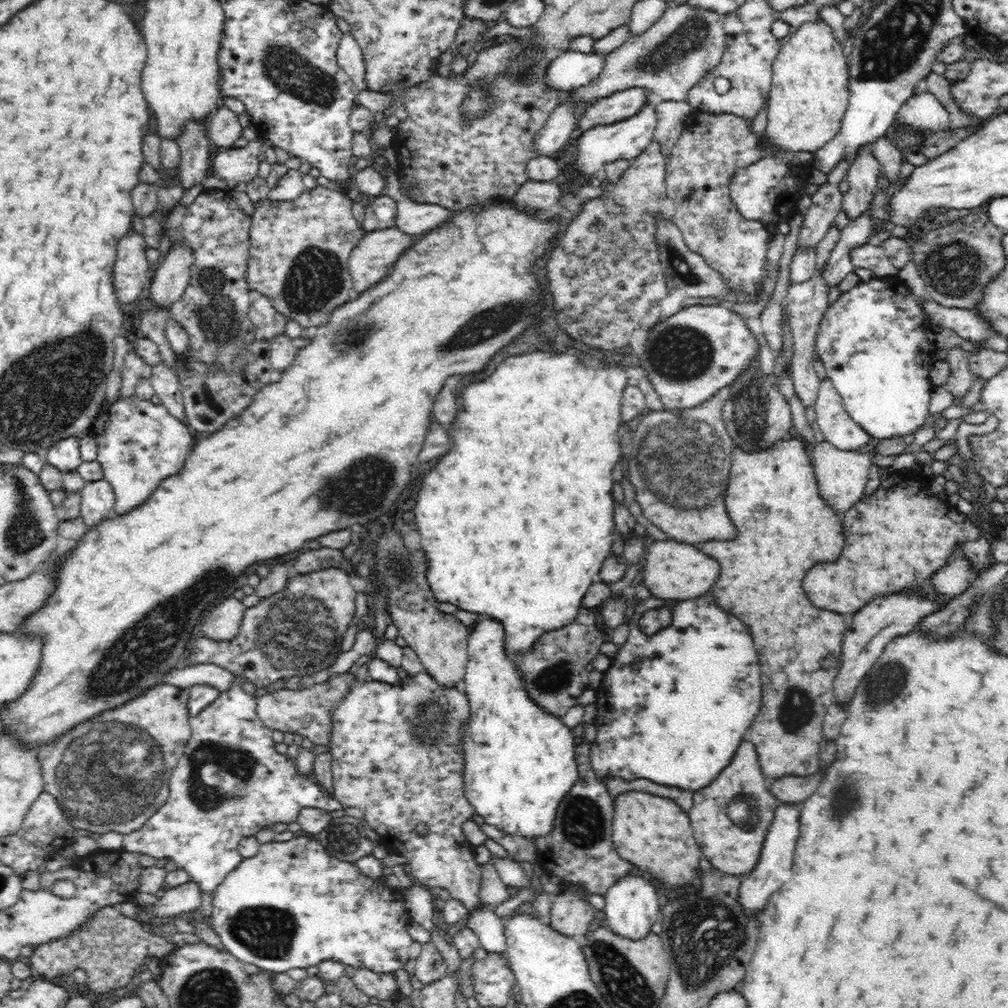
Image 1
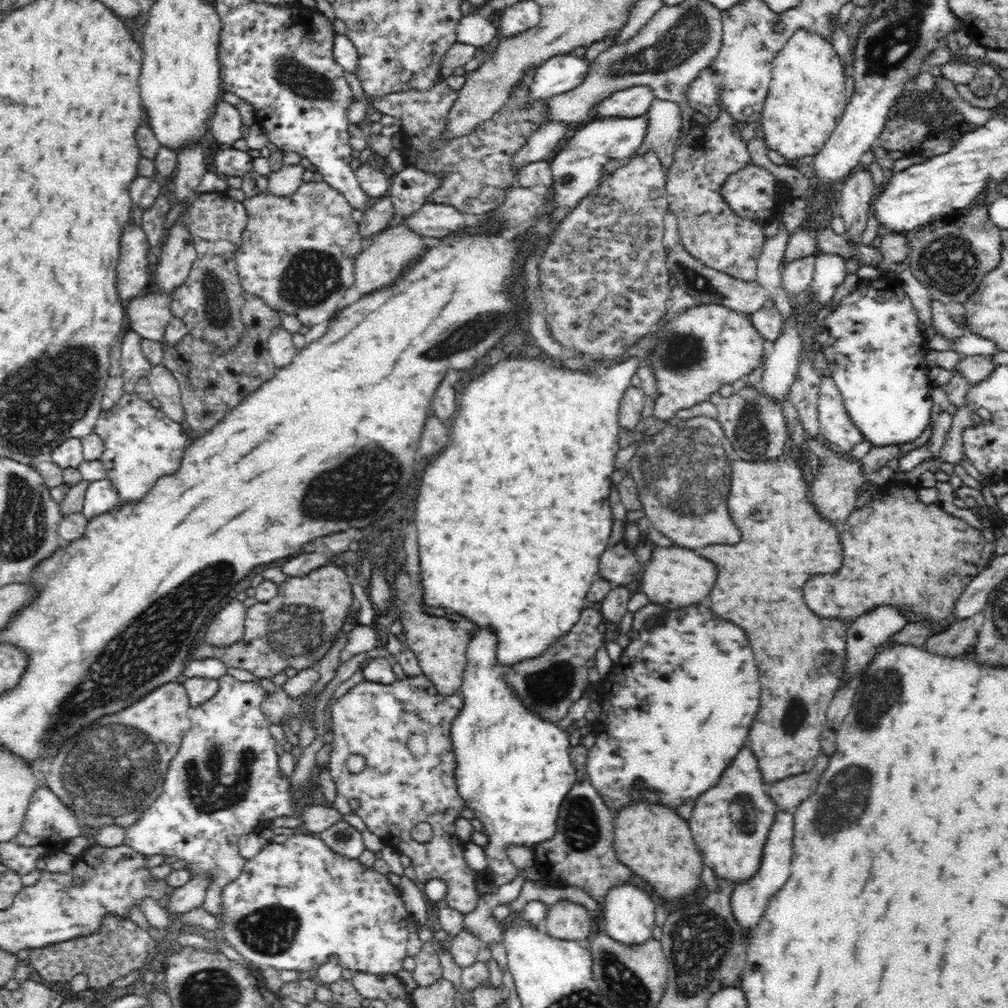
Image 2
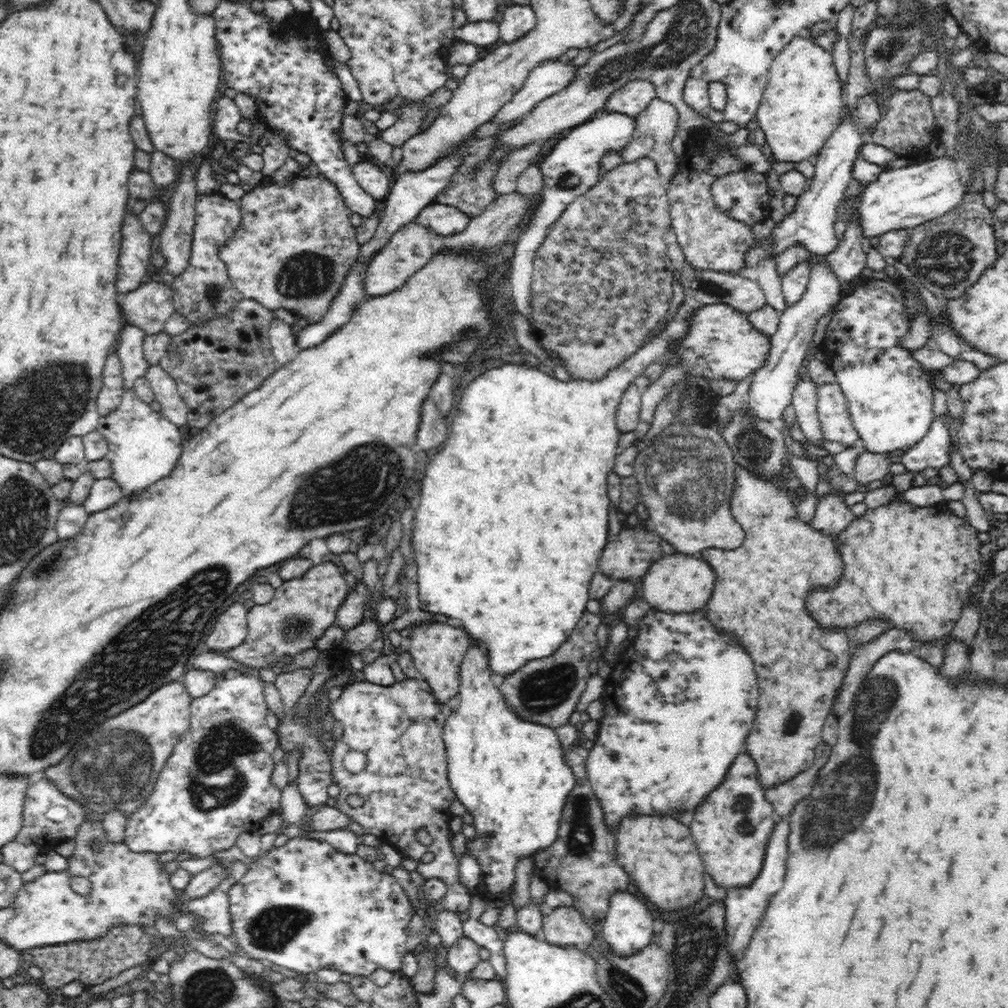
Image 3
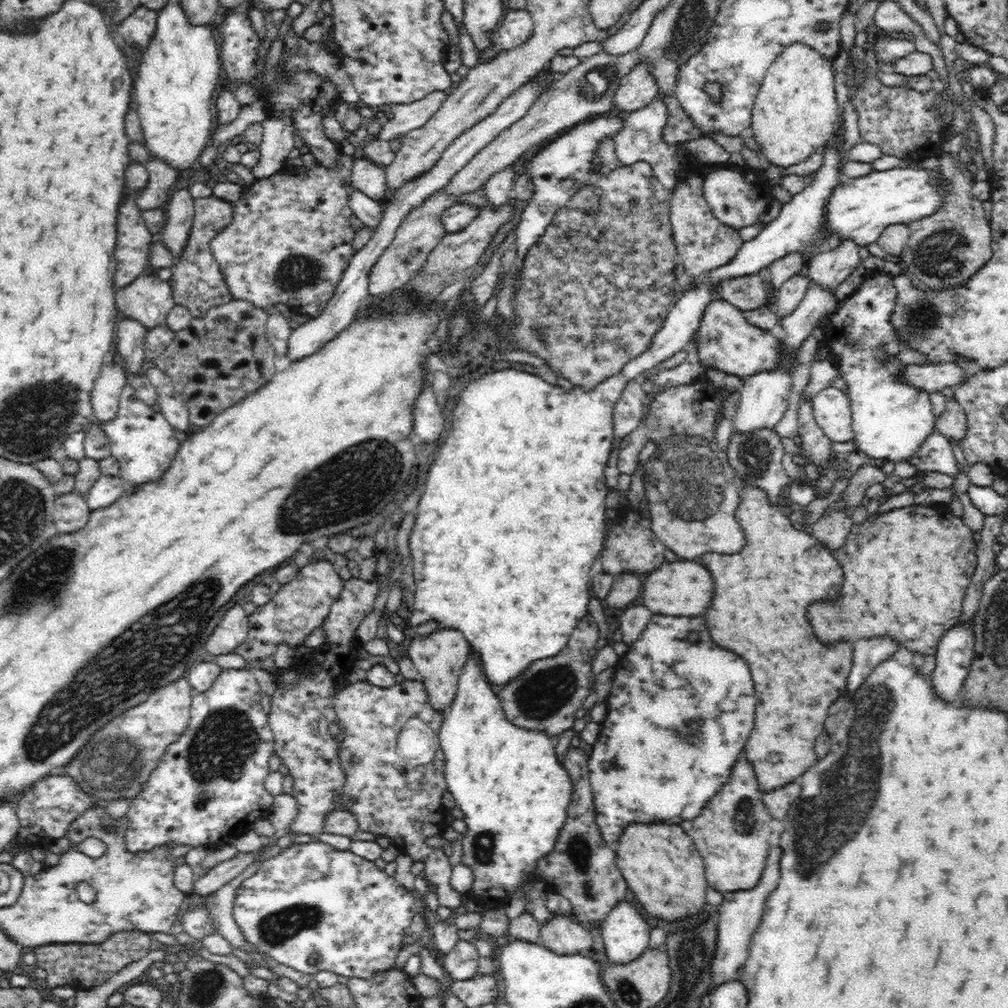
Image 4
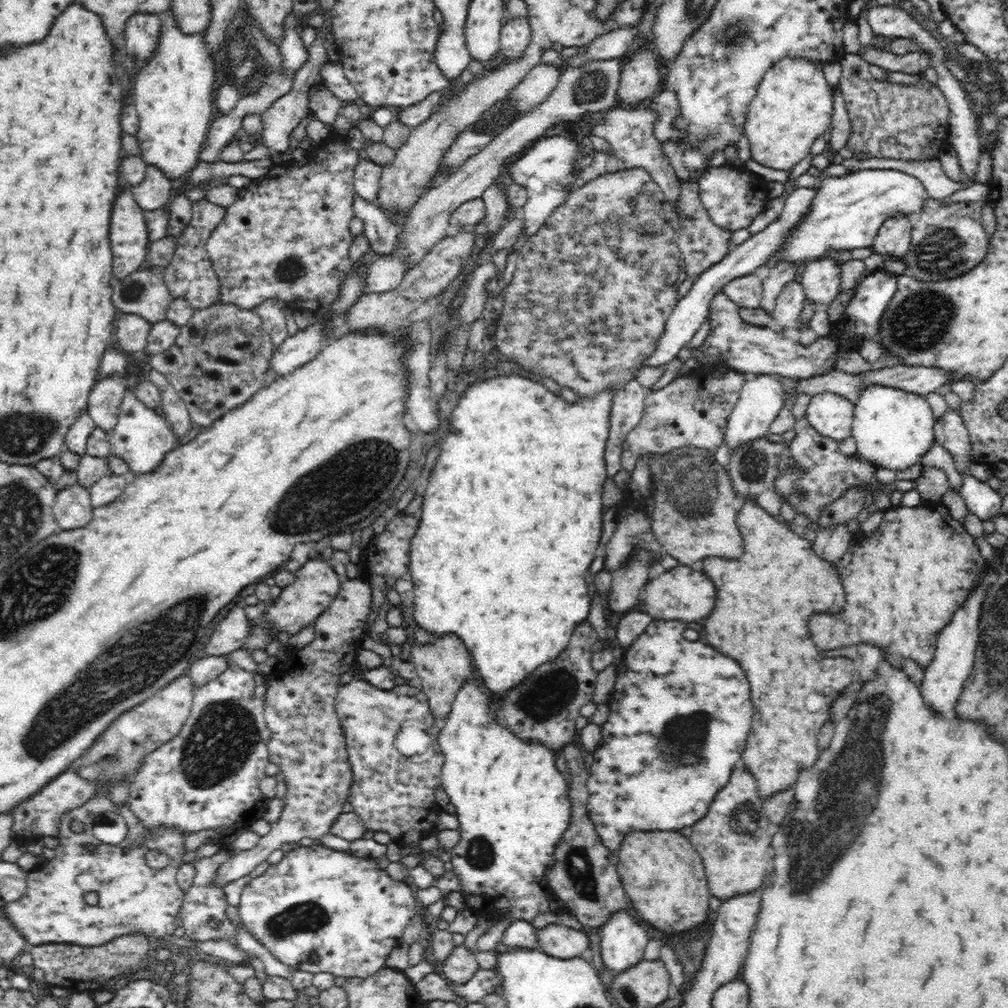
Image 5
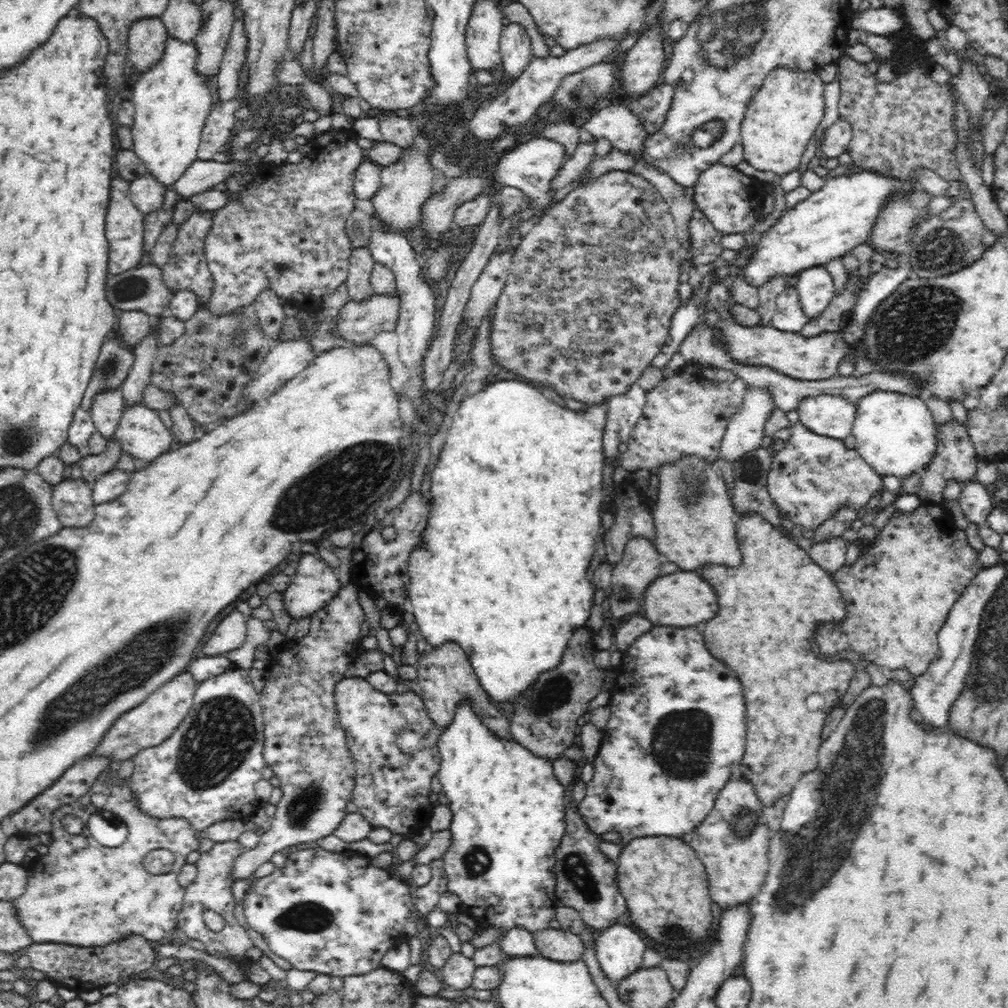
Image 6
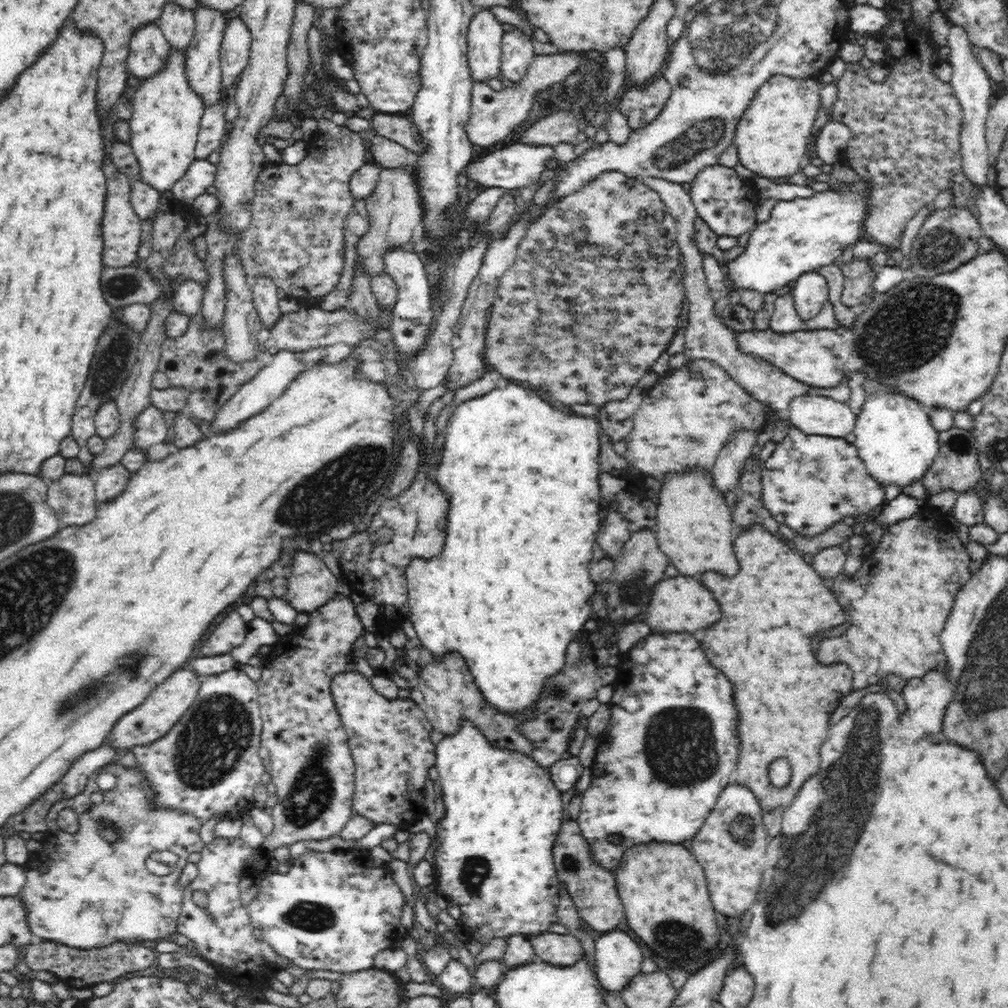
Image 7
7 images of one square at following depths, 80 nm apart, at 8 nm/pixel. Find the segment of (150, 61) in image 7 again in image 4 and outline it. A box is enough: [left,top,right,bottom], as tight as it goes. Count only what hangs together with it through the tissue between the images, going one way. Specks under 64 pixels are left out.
[112,6,156,50]

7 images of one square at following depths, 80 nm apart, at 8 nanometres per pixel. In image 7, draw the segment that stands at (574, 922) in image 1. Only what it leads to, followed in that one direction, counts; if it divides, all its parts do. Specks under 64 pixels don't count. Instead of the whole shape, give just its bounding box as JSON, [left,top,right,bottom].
[529,932,582,966]

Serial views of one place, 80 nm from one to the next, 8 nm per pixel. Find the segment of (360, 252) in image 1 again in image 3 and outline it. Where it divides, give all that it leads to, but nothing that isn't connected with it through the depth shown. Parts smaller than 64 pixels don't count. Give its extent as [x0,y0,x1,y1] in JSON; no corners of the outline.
[364,220,438,298]

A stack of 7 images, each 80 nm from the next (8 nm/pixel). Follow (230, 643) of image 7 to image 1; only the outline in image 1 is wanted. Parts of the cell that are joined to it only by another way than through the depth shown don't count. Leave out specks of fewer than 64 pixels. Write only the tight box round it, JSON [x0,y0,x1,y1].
[201,598,246,640]

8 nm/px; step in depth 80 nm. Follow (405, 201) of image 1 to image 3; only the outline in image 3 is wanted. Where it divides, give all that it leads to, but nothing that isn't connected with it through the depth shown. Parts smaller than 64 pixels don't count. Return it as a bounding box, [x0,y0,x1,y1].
[415,202,469,236]

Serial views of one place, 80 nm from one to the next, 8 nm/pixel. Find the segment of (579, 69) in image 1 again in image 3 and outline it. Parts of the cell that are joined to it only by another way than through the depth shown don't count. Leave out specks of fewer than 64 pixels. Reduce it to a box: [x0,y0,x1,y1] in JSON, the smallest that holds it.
[466,58,577,139]

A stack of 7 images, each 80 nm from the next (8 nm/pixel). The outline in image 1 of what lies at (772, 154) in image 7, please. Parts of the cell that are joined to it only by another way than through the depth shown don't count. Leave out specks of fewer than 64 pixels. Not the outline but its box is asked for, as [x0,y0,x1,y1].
[763,20,849,154]

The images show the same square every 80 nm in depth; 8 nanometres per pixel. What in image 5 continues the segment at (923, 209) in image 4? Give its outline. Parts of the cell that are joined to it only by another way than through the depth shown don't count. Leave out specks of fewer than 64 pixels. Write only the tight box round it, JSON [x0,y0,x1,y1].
[774,169,930,265]

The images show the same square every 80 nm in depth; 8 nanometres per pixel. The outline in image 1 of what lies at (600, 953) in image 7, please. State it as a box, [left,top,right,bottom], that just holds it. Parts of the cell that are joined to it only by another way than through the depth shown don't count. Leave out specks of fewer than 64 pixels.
[605,875,660,940]

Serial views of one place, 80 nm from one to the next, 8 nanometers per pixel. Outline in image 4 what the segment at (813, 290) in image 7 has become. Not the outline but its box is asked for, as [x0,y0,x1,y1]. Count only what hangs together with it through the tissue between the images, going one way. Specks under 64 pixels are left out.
[807,238,862,292]

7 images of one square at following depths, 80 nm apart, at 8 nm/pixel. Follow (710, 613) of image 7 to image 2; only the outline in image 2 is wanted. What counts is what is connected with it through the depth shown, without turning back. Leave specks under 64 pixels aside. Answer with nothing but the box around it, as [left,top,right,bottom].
[641,545,716,610]

